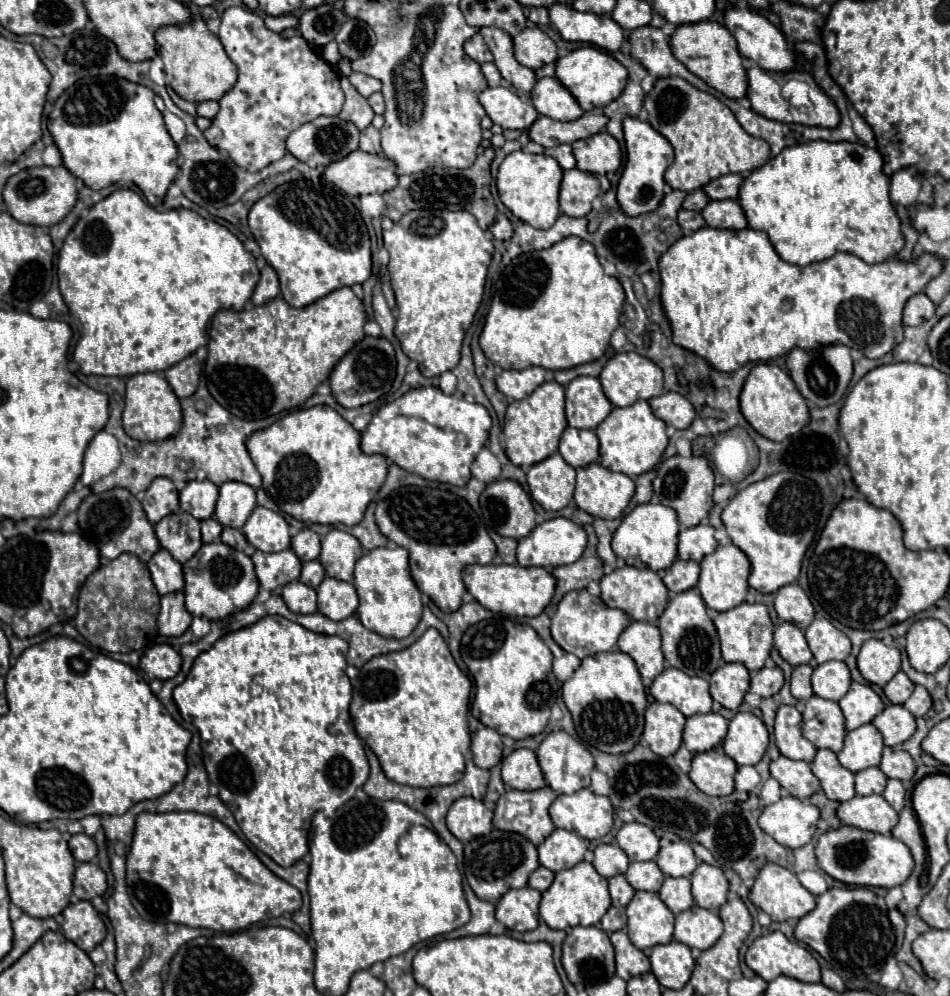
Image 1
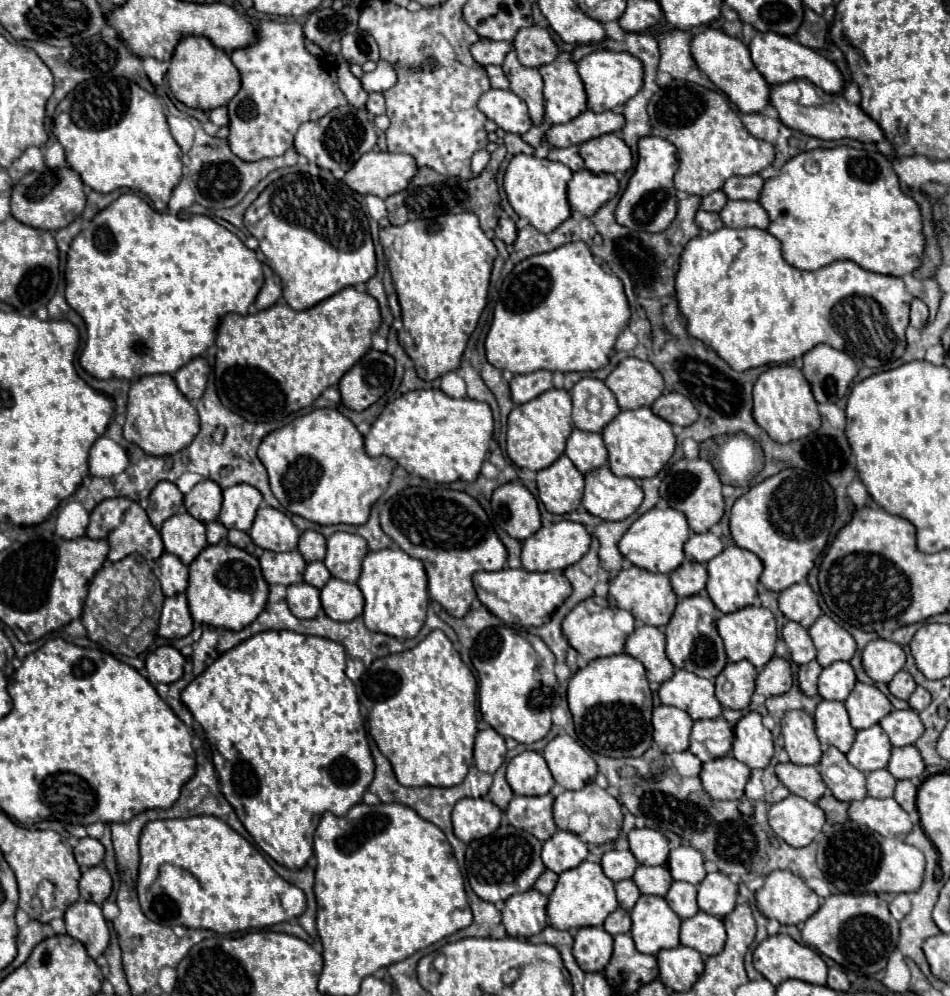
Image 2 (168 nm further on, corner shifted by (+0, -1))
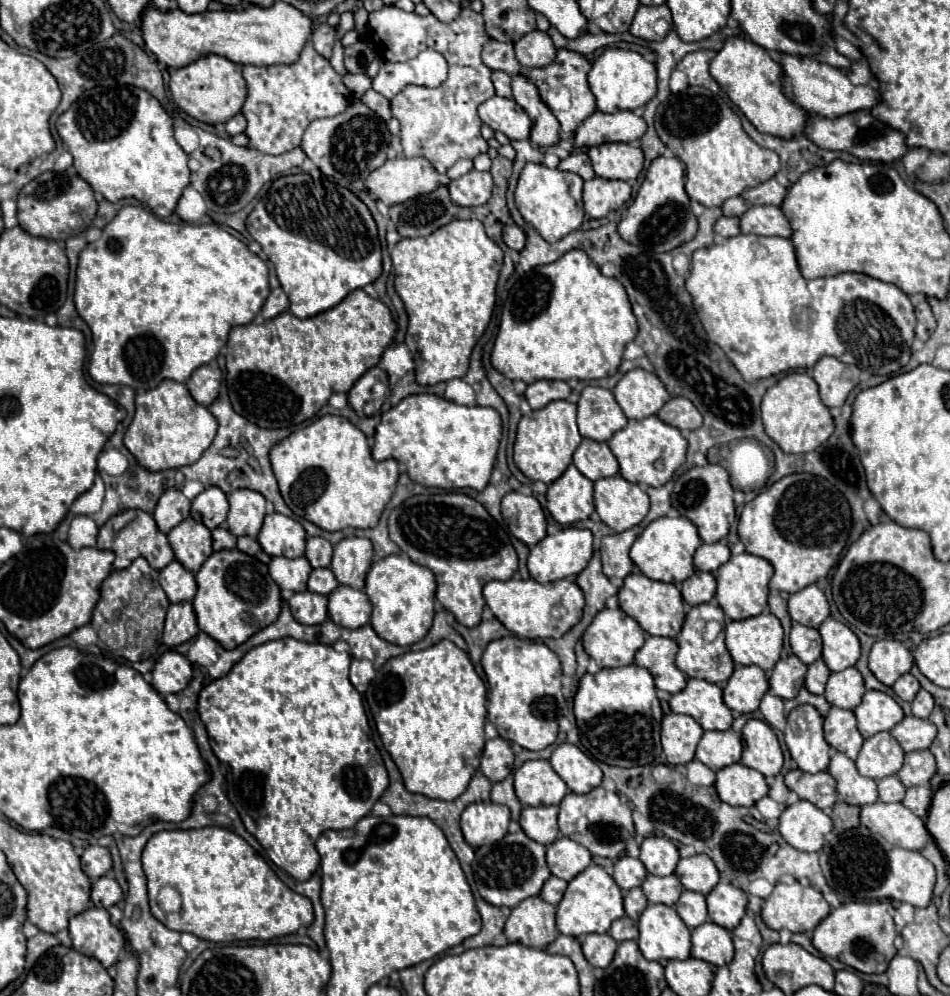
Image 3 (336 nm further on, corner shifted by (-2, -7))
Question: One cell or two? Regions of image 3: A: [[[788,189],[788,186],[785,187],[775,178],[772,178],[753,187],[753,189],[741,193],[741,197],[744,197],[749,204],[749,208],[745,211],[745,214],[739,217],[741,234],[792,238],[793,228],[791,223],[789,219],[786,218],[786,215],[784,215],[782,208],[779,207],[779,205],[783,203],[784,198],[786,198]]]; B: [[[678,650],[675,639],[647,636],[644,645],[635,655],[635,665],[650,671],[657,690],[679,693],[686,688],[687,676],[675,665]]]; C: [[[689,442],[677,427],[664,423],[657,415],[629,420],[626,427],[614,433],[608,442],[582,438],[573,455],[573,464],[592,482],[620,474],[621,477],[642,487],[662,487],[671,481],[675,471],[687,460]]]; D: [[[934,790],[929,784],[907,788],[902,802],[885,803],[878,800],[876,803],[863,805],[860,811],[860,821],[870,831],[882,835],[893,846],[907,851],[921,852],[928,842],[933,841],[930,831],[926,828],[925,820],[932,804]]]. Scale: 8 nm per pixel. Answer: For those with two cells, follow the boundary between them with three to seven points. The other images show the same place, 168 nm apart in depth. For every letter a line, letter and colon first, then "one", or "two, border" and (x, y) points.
A: two, border (749, 206), (758, 204), (774, 204), (778, 206)
B: one
C: two, border (607, 442), (618, 463), (619, 473)
D: two, border (900, 802), (912, 811), (924, 820)

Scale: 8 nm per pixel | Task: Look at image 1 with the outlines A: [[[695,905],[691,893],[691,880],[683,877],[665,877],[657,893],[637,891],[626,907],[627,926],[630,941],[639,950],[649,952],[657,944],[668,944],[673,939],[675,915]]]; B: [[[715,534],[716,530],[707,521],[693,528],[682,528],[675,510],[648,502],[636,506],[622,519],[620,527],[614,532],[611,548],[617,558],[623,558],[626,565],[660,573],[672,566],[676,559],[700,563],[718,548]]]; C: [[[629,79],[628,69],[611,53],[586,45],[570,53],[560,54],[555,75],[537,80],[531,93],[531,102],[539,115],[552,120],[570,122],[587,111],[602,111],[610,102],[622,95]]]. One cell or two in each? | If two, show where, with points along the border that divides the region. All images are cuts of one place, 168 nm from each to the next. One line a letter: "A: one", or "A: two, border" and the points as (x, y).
A: two, border (657, 892), (661, 901), (675, 914)
B: two, border (682, 528), (677, 535), (676, 548), (678, 558)
C: two, border (555, 75), (571, 94), (585, 112)

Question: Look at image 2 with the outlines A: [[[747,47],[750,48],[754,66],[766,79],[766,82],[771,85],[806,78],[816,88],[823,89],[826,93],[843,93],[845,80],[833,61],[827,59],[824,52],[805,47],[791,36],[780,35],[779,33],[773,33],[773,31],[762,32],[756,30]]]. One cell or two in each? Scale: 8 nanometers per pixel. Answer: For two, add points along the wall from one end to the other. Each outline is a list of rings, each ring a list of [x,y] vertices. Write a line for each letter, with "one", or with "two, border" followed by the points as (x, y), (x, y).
A: one

